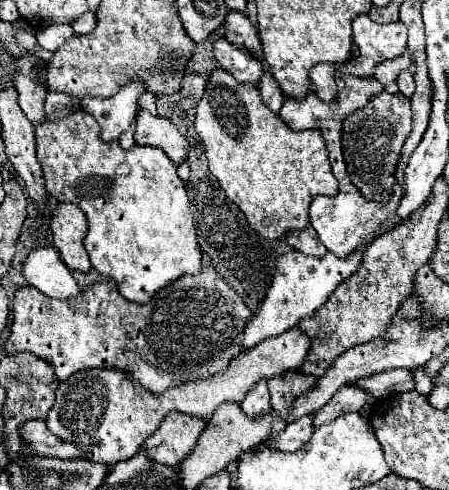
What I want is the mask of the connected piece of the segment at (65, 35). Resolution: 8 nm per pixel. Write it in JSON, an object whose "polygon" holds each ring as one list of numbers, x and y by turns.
{"polygon":[[70,24,52,25,39,30,36,34,40,46,50,52,56,52,62,46,62,42,66,42,72,36,74,32]]}

